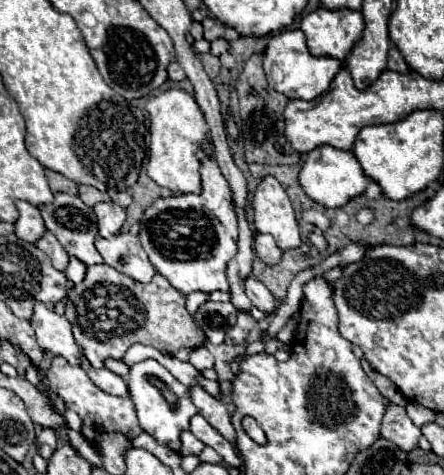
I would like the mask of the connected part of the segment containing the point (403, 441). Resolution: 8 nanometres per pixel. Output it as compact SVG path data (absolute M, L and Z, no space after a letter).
M389 403L383 417L383 425L381 425L381 437L393 441L403 451L413 451L419 447L421 429L413 425L403 405Z

